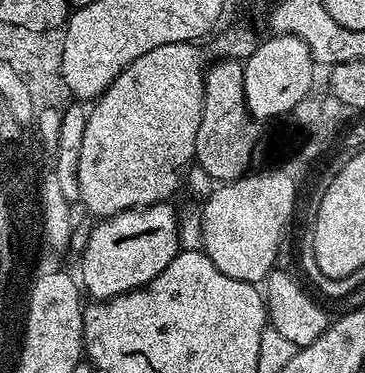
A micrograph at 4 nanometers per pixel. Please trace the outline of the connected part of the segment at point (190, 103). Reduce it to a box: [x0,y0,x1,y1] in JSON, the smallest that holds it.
[79,42,208,219]

